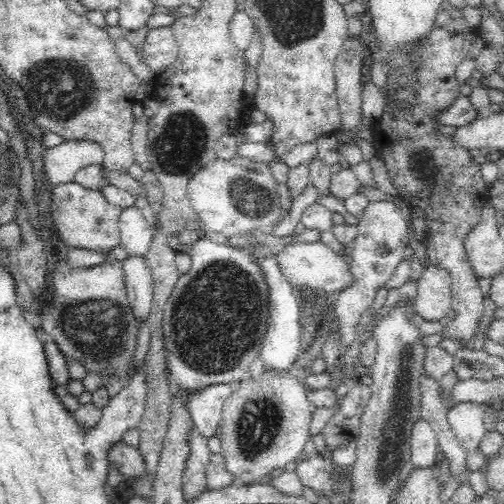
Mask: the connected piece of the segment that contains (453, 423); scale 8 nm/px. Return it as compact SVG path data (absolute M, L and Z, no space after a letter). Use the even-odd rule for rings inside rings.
M455 402L448 408L446 419L462 448L467 450L467 467L470 472L481 470L486 456L478 449L478 443L486 434L482 417L484 406L476 402Z

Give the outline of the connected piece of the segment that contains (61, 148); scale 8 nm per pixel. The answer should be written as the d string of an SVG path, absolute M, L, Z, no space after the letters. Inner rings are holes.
M63 141L44 152L43 172L50 184L64 184L73 180L77 170L103 159L103 149L92 142Z

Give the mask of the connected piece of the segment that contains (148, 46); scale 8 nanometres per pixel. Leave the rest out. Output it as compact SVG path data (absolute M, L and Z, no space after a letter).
M160 26L148 30L145 35L139 59L154 73L172 66L179 51L172 29L169 26Z

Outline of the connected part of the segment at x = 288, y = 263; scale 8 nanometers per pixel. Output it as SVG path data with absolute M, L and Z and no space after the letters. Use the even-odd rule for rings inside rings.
M322 241L289 243L283 249L276 251L274 257L278 261L284 279L294 286L296 296L300 296L300 288L304 286L322 288L326 293L337 294L342 288L352 284L352 273L348 263Z

